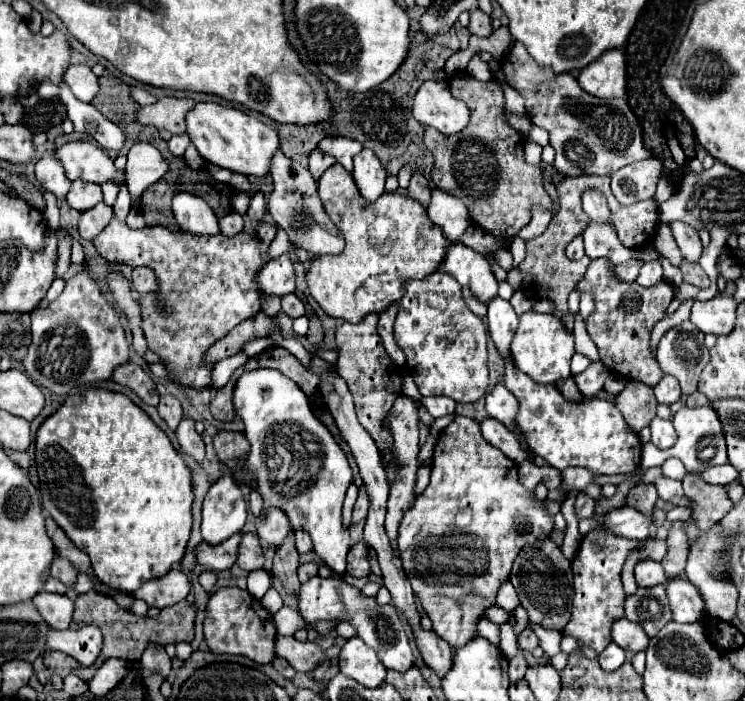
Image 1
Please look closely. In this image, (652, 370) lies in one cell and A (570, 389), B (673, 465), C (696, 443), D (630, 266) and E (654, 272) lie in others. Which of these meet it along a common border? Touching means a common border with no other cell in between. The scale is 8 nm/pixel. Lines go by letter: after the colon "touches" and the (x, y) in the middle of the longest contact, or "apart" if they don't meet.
A: apart
B: apart
C: apart
D: touches (619, 277)
E: touches (641, 285)

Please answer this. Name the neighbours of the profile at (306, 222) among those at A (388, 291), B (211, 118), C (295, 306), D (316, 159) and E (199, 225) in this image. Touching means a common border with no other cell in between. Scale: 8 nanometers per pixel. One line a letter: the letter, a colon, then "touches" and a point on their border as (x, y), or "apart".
A: touches (331, 222)
B: touches (271, 159)
C: apart
D: touches (310, 173)
E: apart

